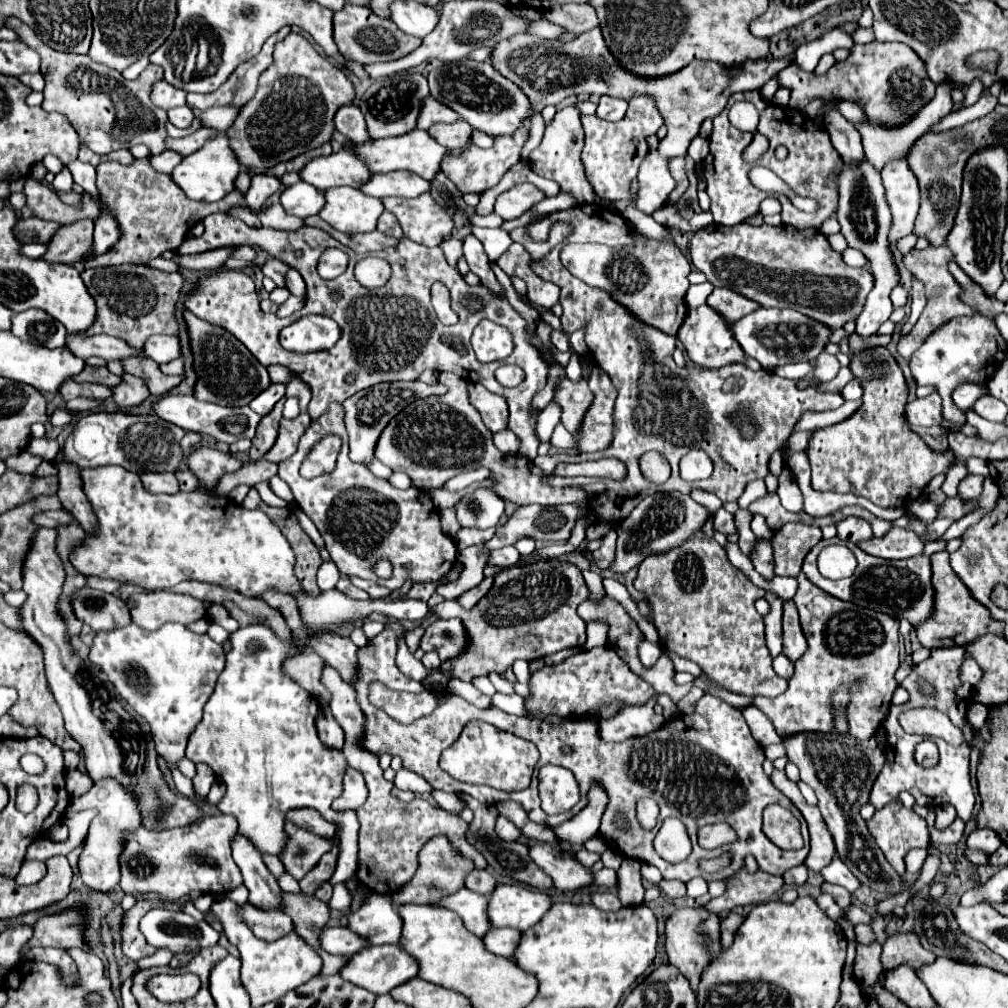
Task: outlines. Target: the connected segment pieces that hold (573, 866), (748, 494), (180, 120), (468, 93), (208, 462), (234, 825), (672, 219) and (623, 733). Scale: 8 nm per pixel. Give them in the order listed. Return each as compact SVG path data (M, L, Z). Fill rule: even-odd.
M543 843L543 845L529 847L529 853L535 859L535 863L543 867L547 875L551 875L559 891L579 891L579 889L595 885L591 869L583 867L567 851L557 851L553 849L553 845Z
M755 480L748 483L745 487L743 495L739 497L739 507L741 509L747 509L749 505L755 501L755 499L764 497L767 493L767 489L764 483L764 480Z
M183 105L183 107L175 107L175 109L169 109L167 115L169 115L169 121L171 121L173 125L181 127L181 129L187 127L187 125L191 125L191 121L193 121L193 113L191 113L191 109L189 109L187 105Z
M463 59L463 61L445 63L429 71L427 81L429 81L431 97L451 107L471 127L491 137L513 133L523 123L523 117L527 117L527 109L531 107L523 91L515 83L507 81L489 61L479 63L473 59Z
M197 447L189 459L187 459L188 466L191 471L207 485L215 485L215 481L225 475L231 473L235 469L239 469L241 461L233 459L229 453L221 453L215 449L207 449L207 447Z
M231 815L205 817L187 827L151 833L143 827L127 833L121 865L121 889L127 895L157 891L167 899L189 895L197 899L201 893L225 893L243 884L239 867L231 857L231 837L238 832L238 822ZM227 887L227 889L225 889Z
M665 205L653 213L655 221L659 221L665 227L675 227L675 229L689 229L689 223L679 217L675 205Z
M657 693L641 707L625 707L613 719L603 719L601 735L605 741L625 741L625 737L647 735L655 731L659 725L665 723L661 715L657 715L653 708L657 702Z

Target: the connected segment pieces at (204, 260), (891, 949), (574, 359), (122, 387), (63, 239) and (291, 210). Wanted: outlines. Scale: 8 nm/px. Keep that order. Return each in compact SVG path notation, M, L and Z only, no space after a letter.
M213 249L213 251L205 251L205 253L197 253L197 255L179 255L179 253L175 253L171 261L175 261L183 269L215 271L215 269L223 267L223 261L229 257L229 253L231 253L231 249Z
M895 933L887 937L887 941L883 943L883 953L881 953L883 969L895 969L899 965L909 965L913 969L919 969L919 965L931 963L933 959L935 955L921 947L915 933Z
M572 353L568 365L565 367L566 375L572 381L579 381L582 377L582 369L579 363L578 355Z
M123 373L121 383L115 385L115 389L111 387L111 393L113 393L113 401L119 407L137 405L137 403L141 403L143 399L149 397L149 389L147 389L145 381L141 377L129 375L129 373Z
M89 218L61 227L47 243L49 251L43 255L43 259L67 263L67 265L81 261L83 257L91 255L93 230L94 223Z
M297 183L297 185L287 187L281 193L279 203L289 215L311 217L311 215L317 215L319 209L323 207L323 191L307 183Z

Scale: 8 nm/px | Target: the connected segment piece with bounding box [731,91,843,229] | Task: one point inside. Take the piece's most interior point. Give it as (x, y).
(810, 169)

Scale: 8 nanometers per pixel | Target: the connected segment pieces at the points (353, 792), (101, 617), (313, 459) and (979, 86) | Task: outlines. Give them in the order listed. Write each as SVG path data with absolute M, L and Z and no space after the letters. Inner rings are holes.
M347 769L343 777L343 795L333 801L333 811L357 811L367 801L367 785L363 775L355 769Z
M81 587L71 597L75 617L83 623L87 623L91 629L115 629L131 623L127 605L123 599L103 593L91 587Z
M335 433L323 435L313 445L313 449L309 451L309 455L302 462L300 474L306 479L311 479L325 475L325 473L331 473L335 469L339 449L341 449L341 437L339 435L335 435Z
M973 79L973 83L967 87L967 91L965 91L965 101L963 101L963 107L967 107L967 105L973 105L979 97L981 97L981 93L983 93L983 83L979 81L979 79Z

